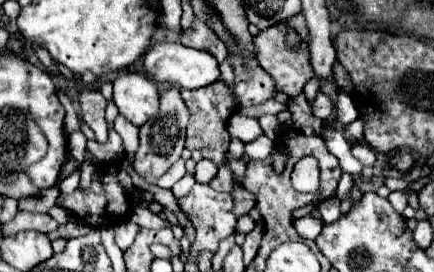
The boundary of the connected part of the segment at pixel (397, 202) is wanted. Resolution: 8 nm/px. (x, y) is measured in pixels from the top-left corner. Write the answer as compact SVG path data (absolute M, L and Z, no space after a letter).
M411 189L391 191L391 193L389 193L389 197L387 197L387 199L391 201L391 205L393 205L393 207L395 207L399 213L403 213L403 209L409 205L409 203L407 203L407 195L409 195L409 191L411 191Z

